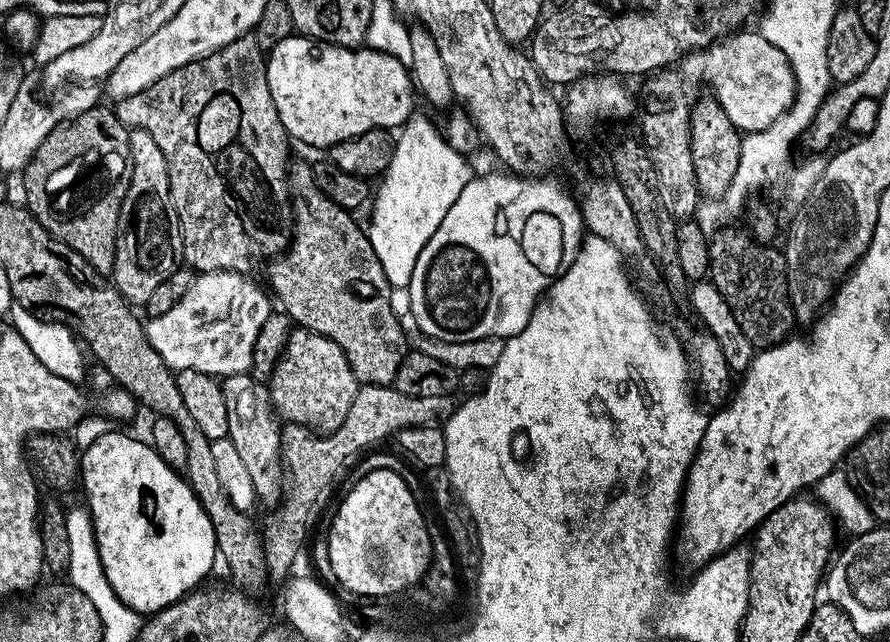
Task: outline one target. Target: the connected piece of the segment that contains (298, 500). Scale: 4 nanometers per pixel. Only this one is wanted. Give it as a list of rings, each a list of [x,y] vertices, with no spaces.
[[[365,384],[357,387],[350,414],[346,414],[346,422],[342,422],[338,430],[317,434],[300,424],[285,423],[280,430],[280,458],[286,473],[286,498],[281,499],[273,511],[277,512],[269,518],[268,525],[262,528],[269,573],[293,571],[292,563],[312,528],[312,519],[319,514],[324,499],[335,490],[336,479],[347,460],[354,459],[356,455],[359,457],[373,446],[383,445],[380,443],[387,436],[395,437],[403,428],[436,426],[449,420],[458,407],[457,401],[454,401],[452,396],[418,398],[402,394],[394,386]]]

